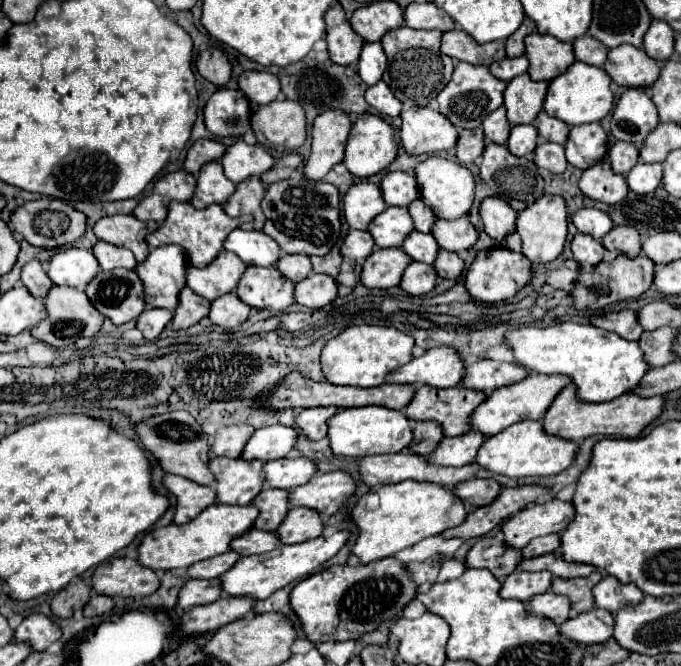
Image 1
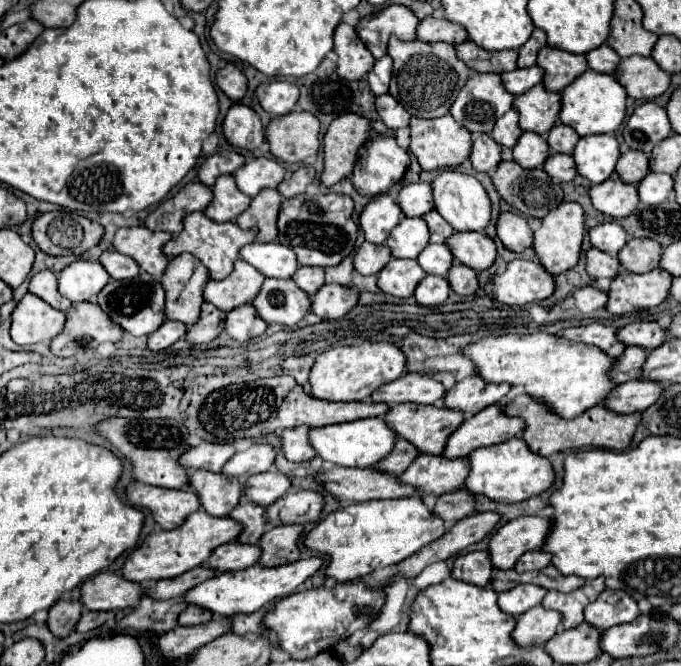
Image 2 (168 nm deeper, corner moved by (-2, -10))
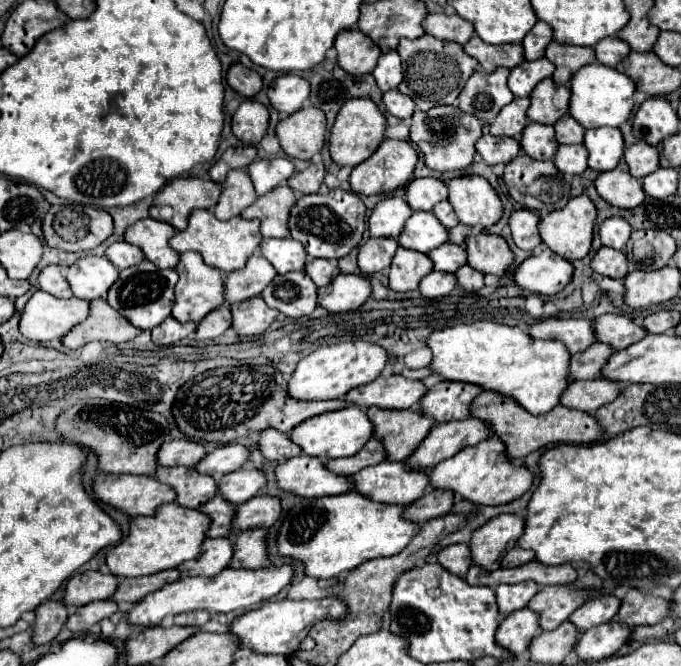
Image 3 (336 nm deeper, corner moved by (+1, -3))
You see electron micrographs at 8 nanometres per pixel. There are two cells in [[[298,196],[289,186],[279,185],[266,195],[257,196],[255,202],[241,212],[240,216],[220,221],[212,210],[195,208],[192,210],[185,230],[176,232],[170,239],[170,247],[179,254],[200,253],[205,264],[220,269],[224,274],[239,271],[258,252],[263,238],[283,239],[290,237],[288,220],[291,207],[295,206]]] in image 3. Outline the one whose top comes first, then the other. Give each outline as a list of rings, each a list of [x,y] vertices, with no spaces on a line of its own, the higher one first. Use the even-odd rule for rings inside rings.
[[[279,185],[266,195],[257,196],[255,202],[241,212],[244,219],[259,219],[260,232],[264,238],[283,239],[290,237],[288,220],[291,207],[298,196],[289,186]]]
[[[195,208],[192,210],[185,230],[176,232],[170,239],[170,247],[179,254],[186,252],[200,253],[205,264],[220,269],[224,274],[239,271],[258,252],[263,241],[260,232],[259,219],[244,219],[241,216],[233,217],[228,221],[220,221],[212,210]]]

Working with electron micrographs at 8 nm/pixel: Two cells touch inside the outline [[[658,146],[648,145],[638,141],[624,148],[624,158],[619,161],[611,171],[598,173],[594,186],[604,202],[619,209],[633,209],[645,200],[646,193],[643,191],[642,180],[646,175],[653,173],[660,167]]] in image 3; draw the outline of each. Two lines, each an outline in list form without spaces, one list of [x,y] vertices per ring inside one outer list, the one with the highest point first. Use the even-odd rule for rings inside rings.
[[[638,141],[624,148],[624,161],[627,163],[629,174],[635,179],[643,180],[646,175],[660,167],[658,146],[648,145]]]
[[[624,159],[611,171],[598,173],[594,186],[604,202],[619,209],[633,209],[645,200],[642,180],[635,179],[629,174]]]

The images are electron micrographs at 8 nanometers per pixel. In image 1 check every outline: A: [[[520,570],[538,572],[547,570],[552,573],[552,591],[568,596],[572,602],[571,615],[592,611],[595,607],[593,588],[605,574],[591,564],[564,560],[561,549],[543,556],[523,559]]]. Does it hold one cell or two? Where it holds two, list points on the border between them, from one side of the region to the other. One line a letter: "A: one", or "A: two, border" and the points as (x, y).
A: two, border (598, 570), (584, 576), (553, 577)

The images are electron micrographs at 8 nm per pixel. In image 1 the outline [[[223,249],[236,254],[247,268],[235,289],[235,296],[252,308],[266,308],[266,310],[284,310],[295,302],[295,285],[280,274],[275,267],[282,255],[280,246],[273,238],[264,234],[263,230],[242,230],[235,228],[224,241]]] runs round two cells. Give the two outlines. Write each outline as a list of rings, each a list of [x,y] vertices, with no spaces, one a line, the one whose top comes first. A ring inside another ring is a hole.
[[[235,228],[224,241],[223,249],[236,254],[246,266],[275,266],[282,255],[280,246],[263,230]]]
[[[248,266],[235,289],[235,296],[252,308],[284,310],[295,302],[295,285],[275,266]]]

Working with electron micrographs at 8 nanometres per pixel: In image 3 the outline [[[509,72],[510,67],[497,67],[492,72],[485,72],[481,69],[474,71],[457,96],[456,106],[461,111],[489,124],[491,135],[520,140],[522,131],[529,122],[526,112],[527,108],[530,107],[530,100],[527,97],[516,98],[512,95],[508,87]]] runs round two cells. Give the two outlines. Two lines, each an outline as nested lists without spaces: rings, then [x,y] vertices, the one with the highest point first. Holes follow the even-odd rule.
[[[497,67],[492,72],[474,71],[457,96],[456,106],[491,124],[499,111],[516,99],[508,87],[509,72],[510,67]]]
[[[529,98],[513,99],[489,124],[490,134],[520,140],[522,131],[529,122],[526,114],[528,107],[530,107]]]

